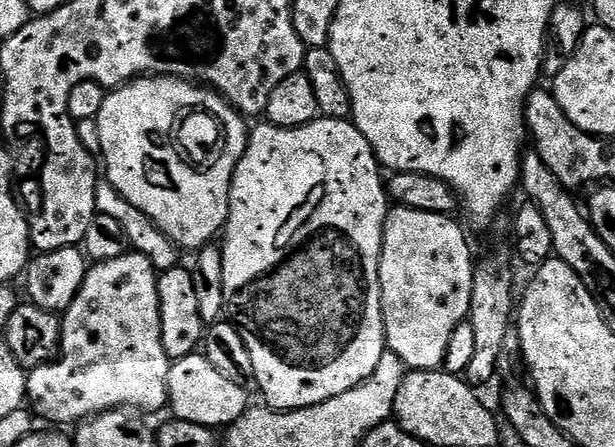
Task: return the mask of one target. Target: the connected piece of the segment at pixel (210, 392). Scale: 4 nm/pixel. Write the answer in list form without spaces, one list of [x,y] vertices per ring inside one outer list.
[[[201,351],[170,364],[167,391],[167,409],[173,417],[183,419],[187,423],[199,423],[214,431],[234,425],[251,408],[250,390],[239,387],[233,380],[227,379],[227,375],[222,375]]]

